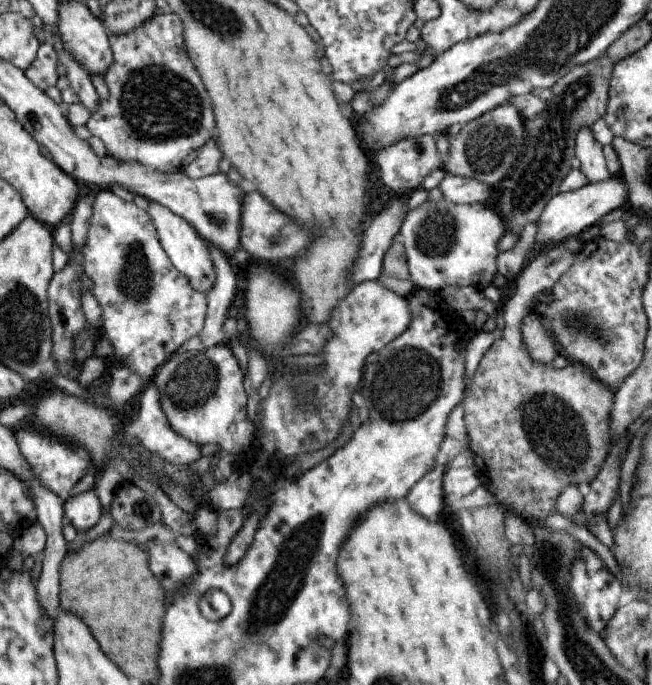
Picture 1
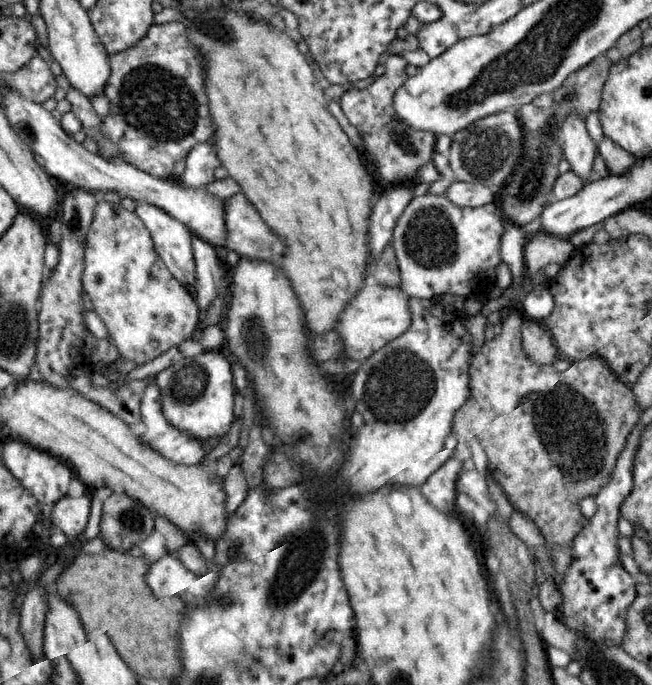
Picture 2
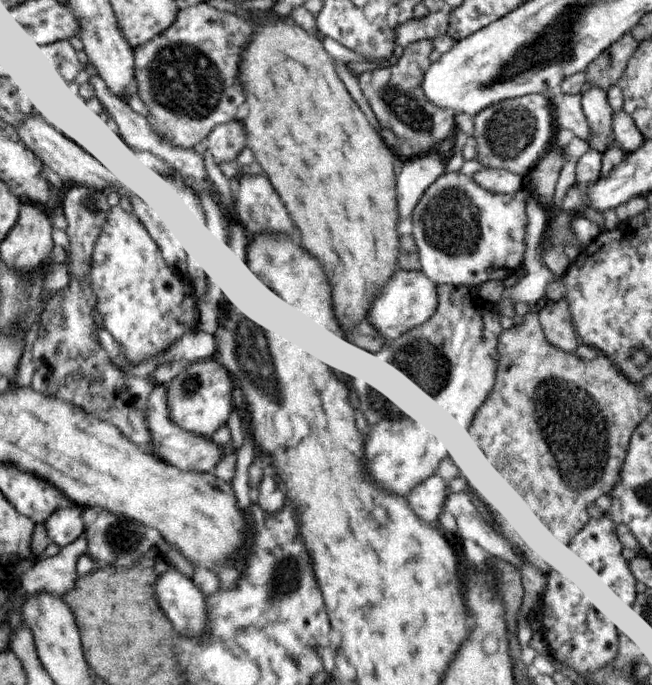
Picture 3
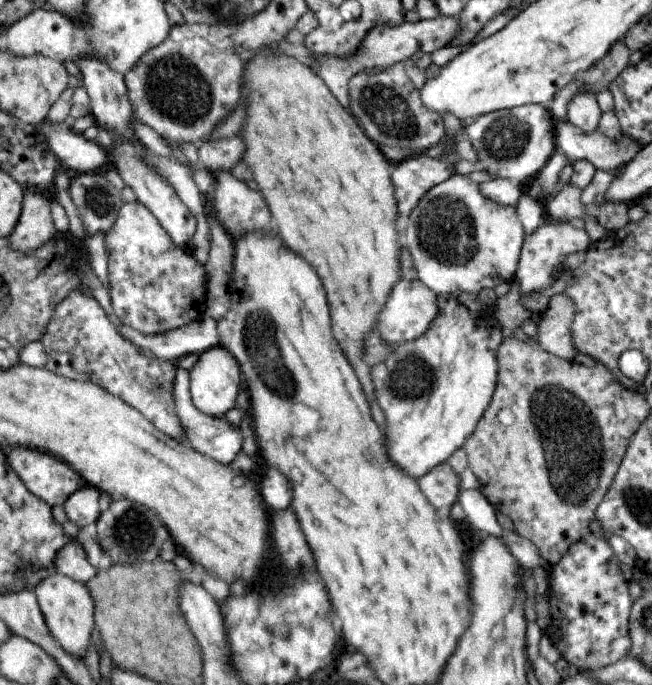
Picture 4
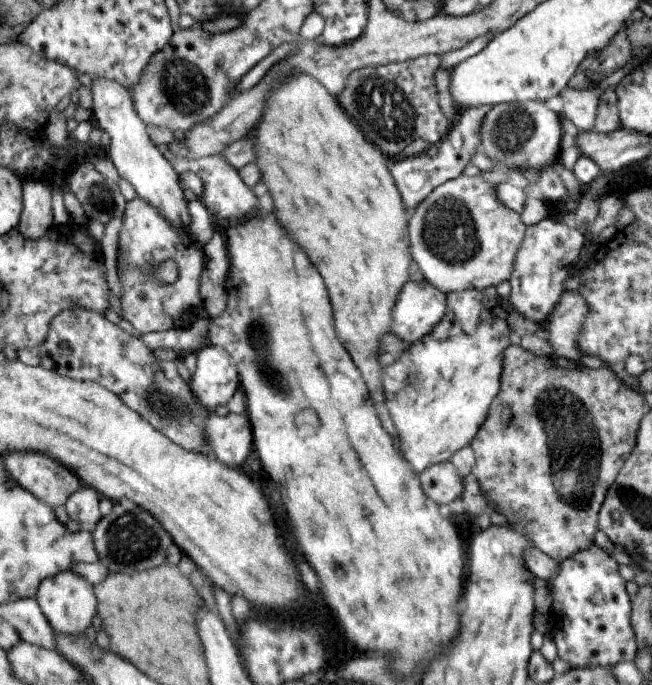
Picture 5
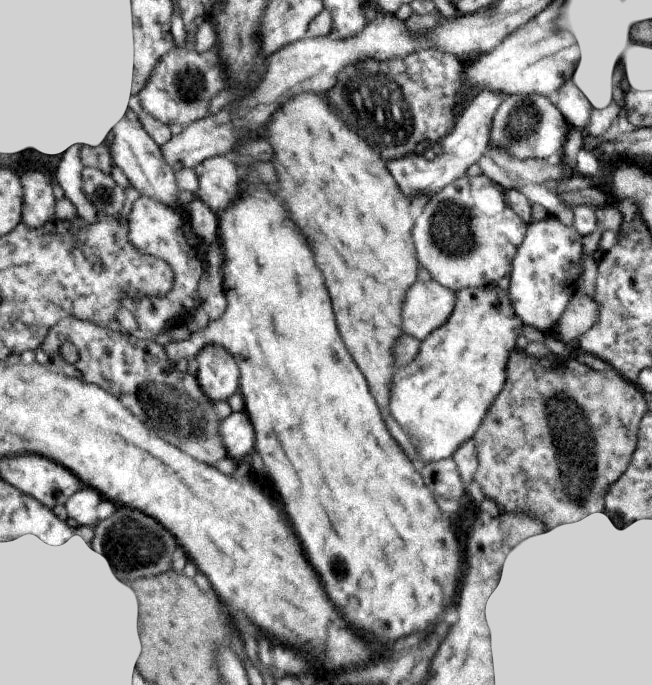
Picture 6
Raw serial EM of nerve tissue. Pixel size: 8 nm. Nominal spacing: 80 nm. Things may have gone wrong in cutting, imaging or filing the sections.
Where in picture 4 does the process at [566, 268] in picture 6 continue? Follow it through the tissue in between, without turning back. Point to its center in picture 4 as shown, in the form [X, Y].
[542, 253]

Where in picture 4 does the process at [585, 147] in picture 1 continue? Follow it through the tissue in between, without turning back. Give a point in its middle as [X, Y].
[583, 111]

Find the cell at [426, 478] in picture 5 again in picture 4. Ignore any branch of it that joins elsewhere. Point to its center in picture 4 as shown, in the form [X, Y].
[442, 485]

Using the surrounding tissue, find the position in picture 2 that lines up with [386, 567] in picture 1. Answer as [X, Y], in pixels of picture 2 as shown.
[395, 562]

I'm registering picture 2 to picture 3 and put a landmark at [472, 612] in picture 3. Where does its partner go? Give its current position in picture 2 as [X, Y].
[490, 597]

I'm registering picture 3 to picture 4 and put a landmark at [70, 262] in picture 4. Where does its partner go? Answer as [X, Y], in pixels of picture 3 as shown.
[66, 267]

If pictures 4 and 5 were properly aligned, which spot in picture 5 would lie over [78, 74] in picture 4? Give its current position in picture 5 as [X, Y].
[78, 74]

